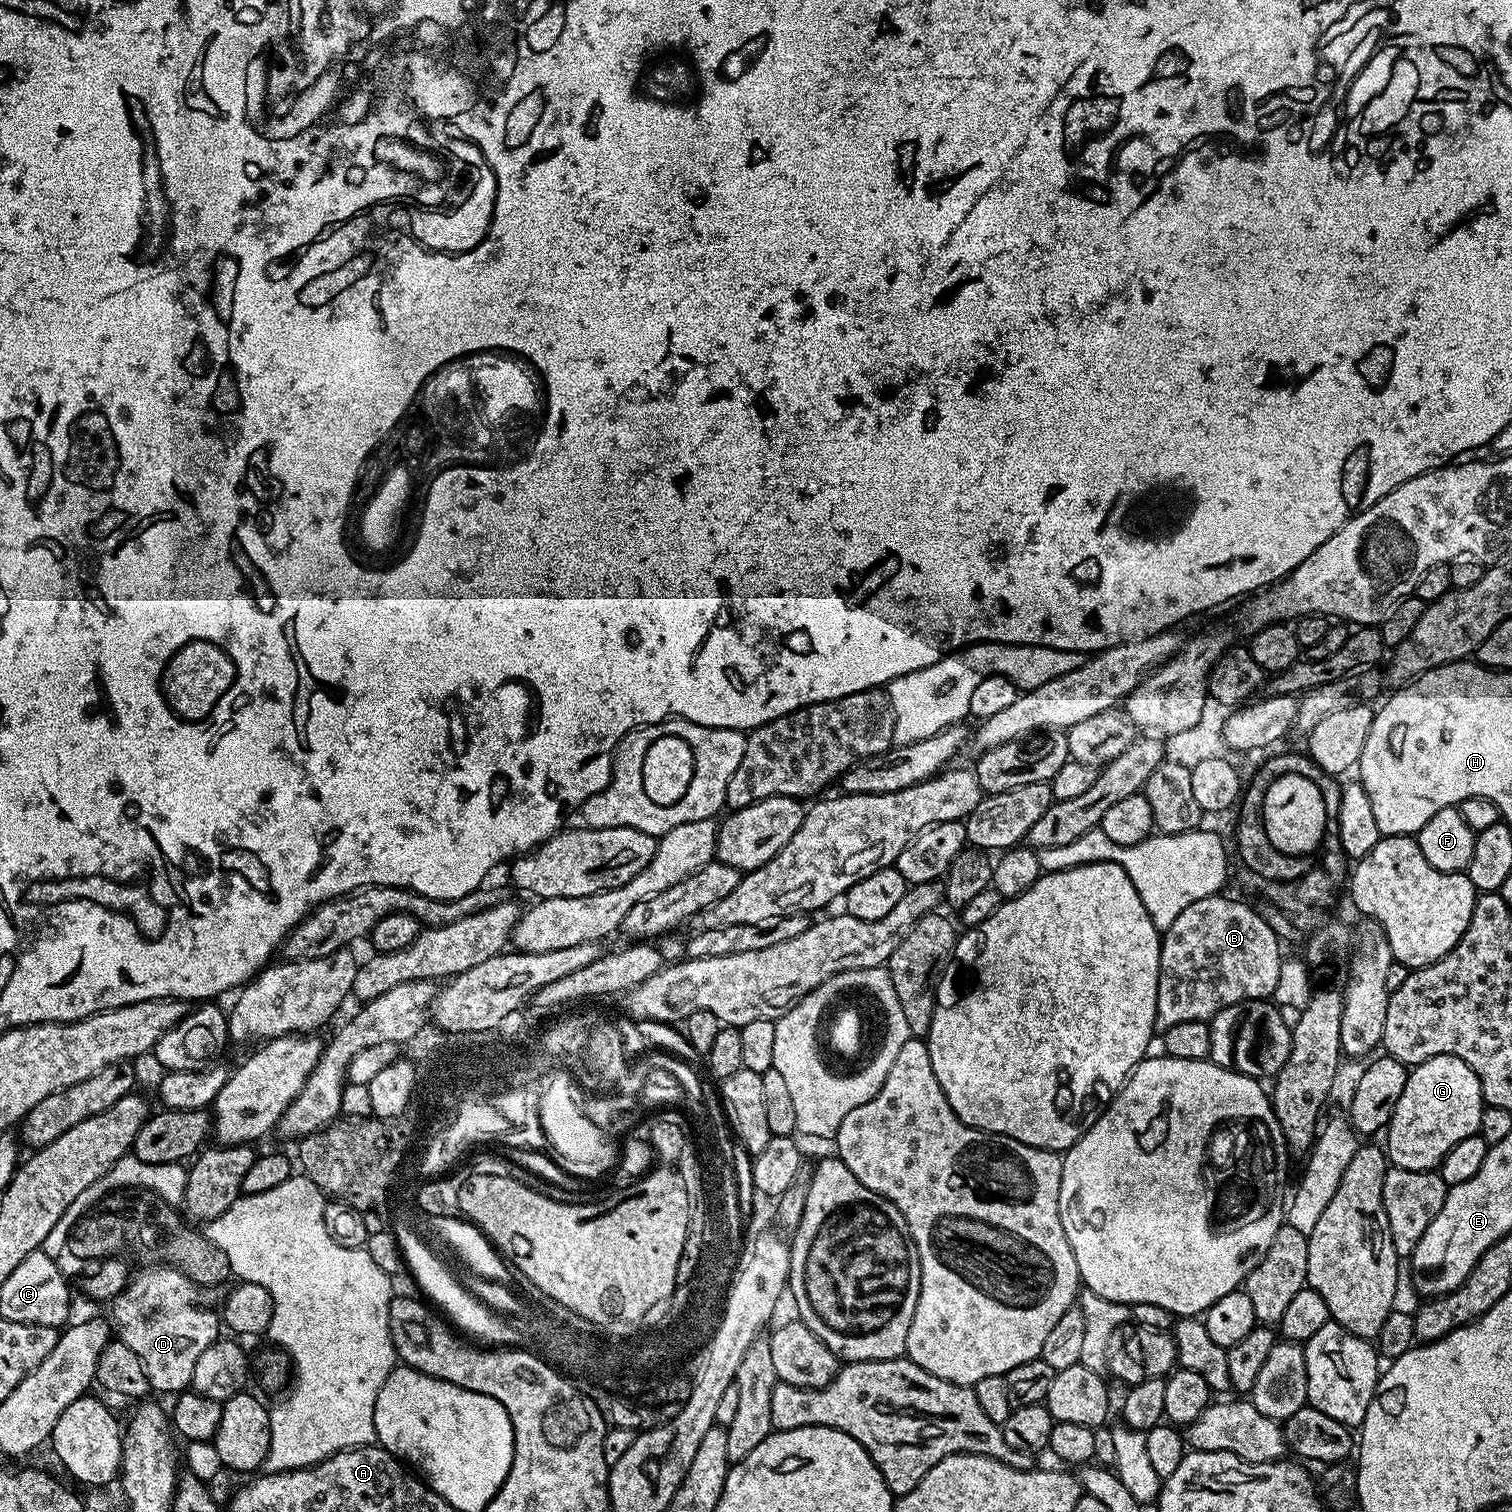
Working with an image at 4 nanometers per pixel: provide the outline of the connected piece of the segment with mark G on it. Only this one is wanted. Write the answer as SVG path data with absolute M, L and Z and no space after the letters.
M1435 1056L1415 1065L1386 1129L1386 1155L1391 1167L1419 1172L1439 1169L1445 1154L1462 1138L1479 1133L1485 1107L1478 1074L1462 1058Z

